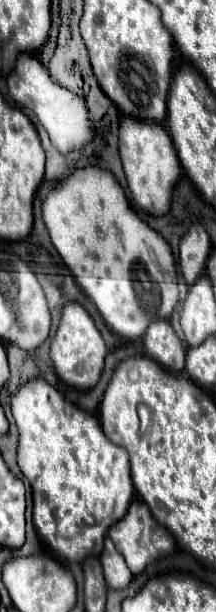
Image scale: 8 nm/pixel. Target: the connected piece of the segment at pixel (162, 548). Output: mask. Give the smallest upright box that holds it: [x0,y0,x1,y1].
[108,498,176,574]

